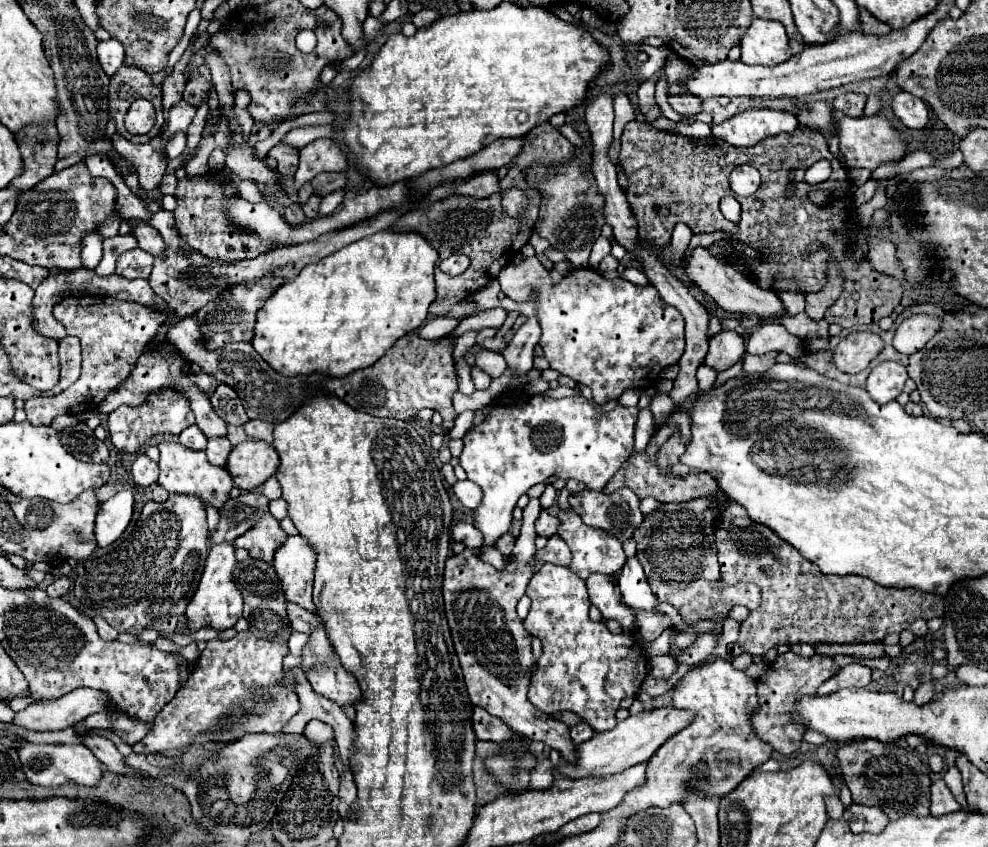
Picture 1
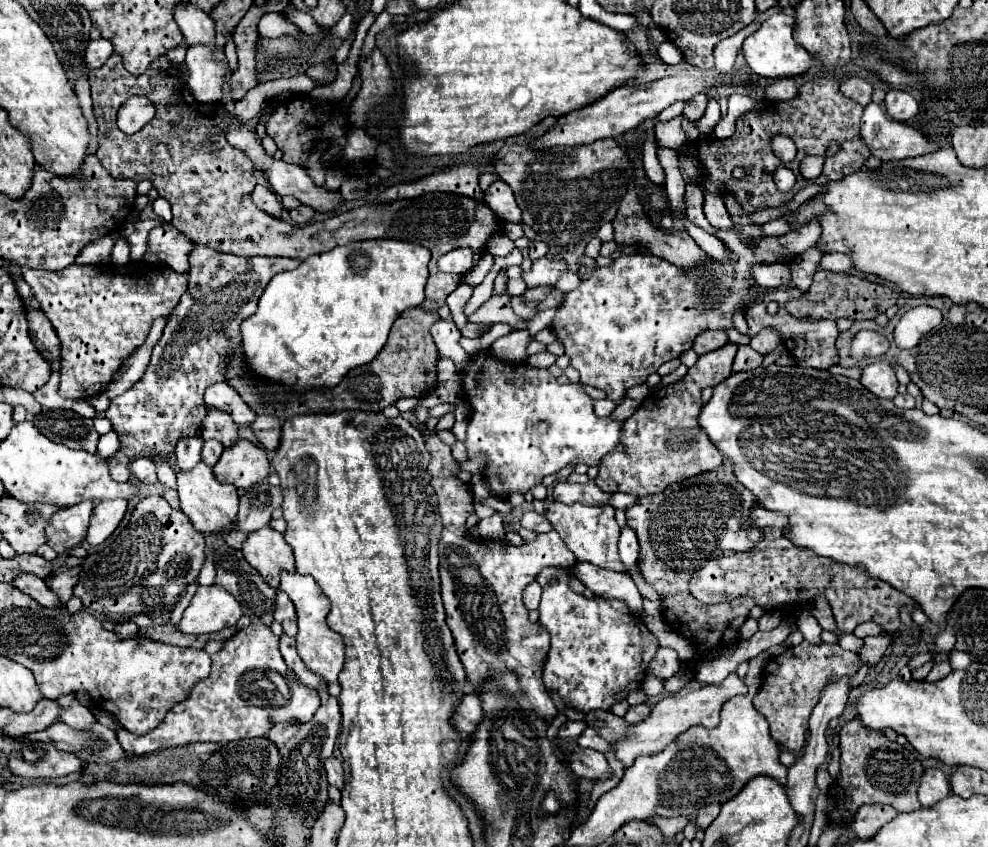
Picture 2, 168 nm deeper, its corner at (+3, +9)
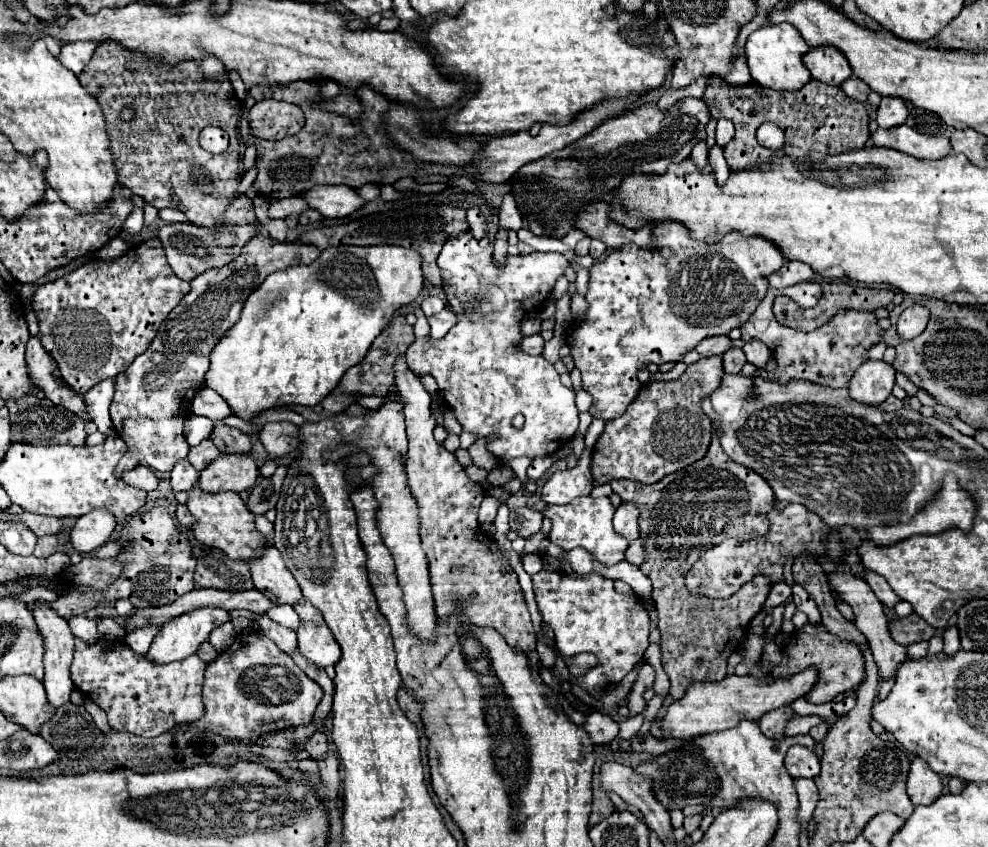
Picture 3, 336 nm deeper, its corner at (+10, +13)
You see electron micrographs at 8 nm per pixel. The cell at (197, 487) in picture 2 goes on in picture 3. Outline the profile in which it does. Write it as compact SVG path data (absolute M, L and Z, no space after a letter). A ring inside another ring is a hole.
M199 484L193 486L193 490L187 492L189 500L187 500L187 508L193 514L193 518L197 520L193 524L193 536L203 542L205 546L213 546L213 548L221 548L229 558L235 560L251 560L257 554L261 554L261 548L265 546L265 536L261 536L255 530L255 516L247 510L245 502L239 498L239 494L235 492L217 492L217 494L209 494L199 490Z

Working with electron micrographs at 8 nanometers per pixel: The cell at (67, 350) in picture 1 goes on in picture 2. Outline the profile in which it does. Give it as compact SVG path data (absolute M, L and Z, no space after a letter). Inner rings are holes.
M52 372L48 384L42 386L40 390L36 390L34 398L42 404L42 408L48 408L48 410L56 410L56 408L70 410L72 408L72 400L66 400L62 396L58 396L58 380L60 380L60 374Z

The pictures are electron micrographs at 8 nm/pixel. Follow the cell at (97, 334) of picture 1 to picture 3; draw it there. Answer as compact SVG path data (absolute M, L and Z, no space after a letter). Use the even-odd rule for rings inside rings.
M151 238L139 246L131 246L127 254L117 260L91 260L55 282L37 286L37 292L33 294L33 310L39 320L41 344L55 358L63 382L71 390L85 394L97 382L123 372L137 358L137 354L143 354L155 338L159 324L187 292L189 282L175 276L165 260L161 242Z

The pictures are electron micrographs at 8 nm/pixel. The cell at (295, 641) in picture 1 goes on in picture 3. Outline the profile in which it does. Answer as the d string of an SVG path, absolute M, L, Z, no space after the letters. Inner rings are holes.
M273 606L269 612L267 612L267 616L271 618L271 620L275 620L275 622L279 622L281 626L287 626L287 628L291 628L291 630L297 630L299 628L299 616L297 616L297 612L293 610L293 606Z

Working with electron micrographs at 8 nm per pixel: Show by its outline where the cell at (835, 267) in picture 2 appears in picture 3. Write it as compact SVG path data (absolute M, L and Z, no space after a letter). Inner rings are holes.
M789 260L777 272L773 272L769 276L769 286L771 288L787 288L787 286L793 286L793 284L799 284L799 282L807 282L813 276L815 276L815 272L809 264Z

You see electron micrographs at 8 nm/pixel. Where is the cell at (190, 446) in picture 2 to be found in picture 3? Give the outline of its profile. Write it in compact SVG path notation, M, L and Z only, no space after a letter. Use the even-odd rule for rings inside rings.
M181 460L177 462L177 466L173 466L171 470L171 488L175 492L179 490L189 490L199 478L199 472L187 462L187 460Z

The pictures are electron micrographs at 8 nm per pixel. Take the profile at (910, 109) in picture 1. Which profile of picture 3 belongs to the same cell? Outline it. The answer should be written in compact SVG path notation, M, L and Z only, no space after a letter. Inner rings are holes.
M885 96L877 108L877 124L881 128L891 128L891 126L901 126L905 124L907 118L907 106L901 98Z

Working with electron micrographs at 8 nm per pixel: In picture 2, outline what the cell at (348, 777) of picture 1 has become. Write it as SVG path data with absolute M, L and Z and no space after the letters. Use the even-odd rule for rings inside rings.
M330 756L324 760L324 768L326 768L326 774L328 774L328 782L330 786L336 786L336 788L342 788L344 786L344 770L342 770L342 760L336 758L336 756Z

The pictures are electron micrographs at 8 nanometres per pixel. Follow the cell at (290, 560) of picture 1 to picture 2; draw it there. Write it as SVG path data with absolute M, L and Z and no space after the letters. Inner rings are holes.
M284 572L280 580L280 590L288 594L288 598L296 606L296 616L298 616L298 634L296 634L296 648L302 660L314 674L322 676L324 682L336 682L338 674L344 668L344 642L336 632L332 632L326 624L326 616L330 612L330 602L322 594L322 590L316 586L314 578L300 576L294 572Z

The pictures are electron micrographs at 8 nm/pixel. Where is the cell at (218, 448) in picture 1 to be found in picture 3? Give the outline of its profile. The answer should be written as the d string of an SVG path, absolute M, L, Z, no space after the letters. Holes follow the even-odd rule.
M203 440L201 444L197 444L197 446L193 446L193 448L189 450L187 460L193 464L195 470L203 470L203 468L209 466L219 454L221 454L221 452L215 448L215 444L213 444L211 440Z

